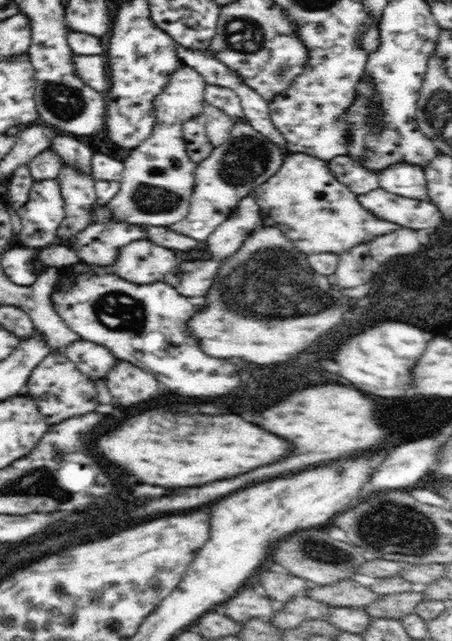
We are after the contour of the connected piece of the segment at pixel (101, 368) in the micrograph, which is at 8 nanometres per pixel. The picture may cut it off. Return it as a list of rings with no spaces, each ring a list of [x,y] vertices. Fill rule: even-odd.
[[[80,340],[72,342],[66,348],[60,348],[58,352],[68,361],[74,362],[78,366],[78,370],[82,370],[83,374],[94,376],[94,378],[106,378],[106,374],[112,370],[112,366],[116,366],[118,359],[105,346],[98,346],[95,342]]]

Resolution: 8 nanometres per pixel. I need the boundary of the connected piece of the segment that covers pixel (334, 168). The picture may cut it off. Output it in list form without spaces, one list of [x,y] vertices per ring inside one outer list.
[[[349,155],[332,158],[327,165],[334,178],[346,185],[354,194],[366,194],[378,188],[378,173],[364,168]]]

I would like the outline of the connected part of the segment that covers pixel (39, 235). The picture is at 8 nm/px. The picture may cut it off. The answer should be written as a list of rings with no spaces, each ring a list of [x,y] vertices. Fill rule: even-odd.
[[[58,179],[34,182],[28,202],[17,213],[22,223],[20,245],[38,250],[58,245],[57,232],[65,217],[63,204]]]

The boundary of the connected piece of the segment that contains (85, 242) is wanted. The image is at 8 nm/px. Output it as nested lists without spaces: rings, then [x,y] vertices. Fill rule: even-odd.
[[[108,221],[88,225],[74,236],[74,242],[68,242],[68,247],[86,264],[110,266],[116,262],[120,248],[134,240],[148,240],[148,233],[136,225]]]

